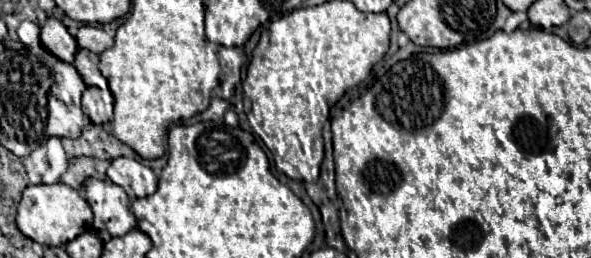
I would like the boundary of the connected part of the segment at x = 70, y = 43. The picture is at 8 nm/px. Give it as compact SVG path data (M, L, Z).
M47 18L47 22L41 28L41 42L51 54L69 64L75 60L75 52L79 50L77 40L67 32L67 28L57 18Z

